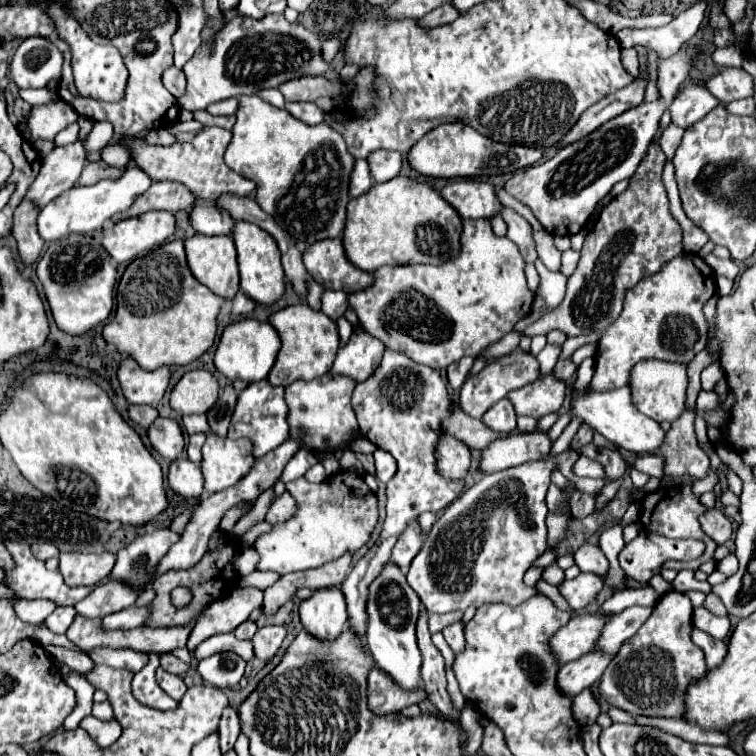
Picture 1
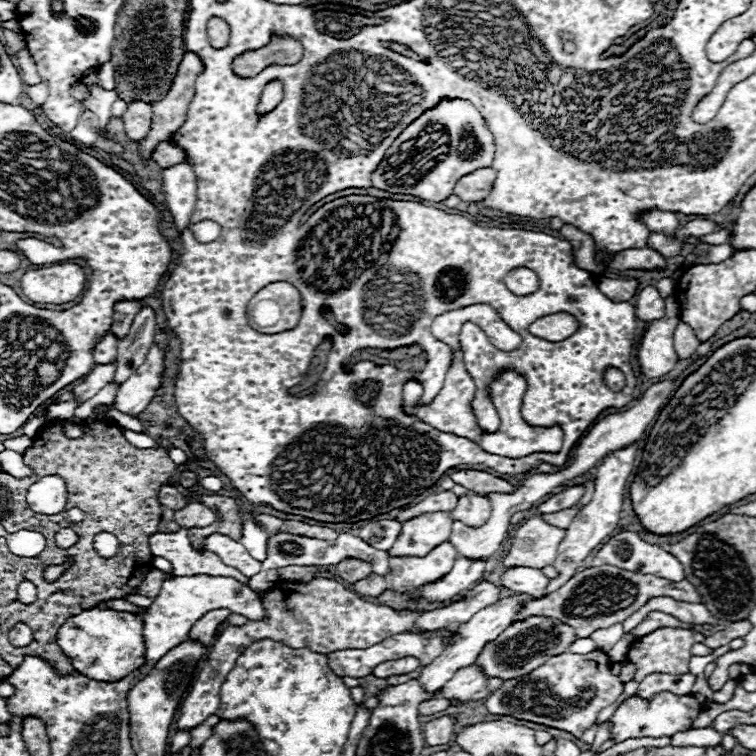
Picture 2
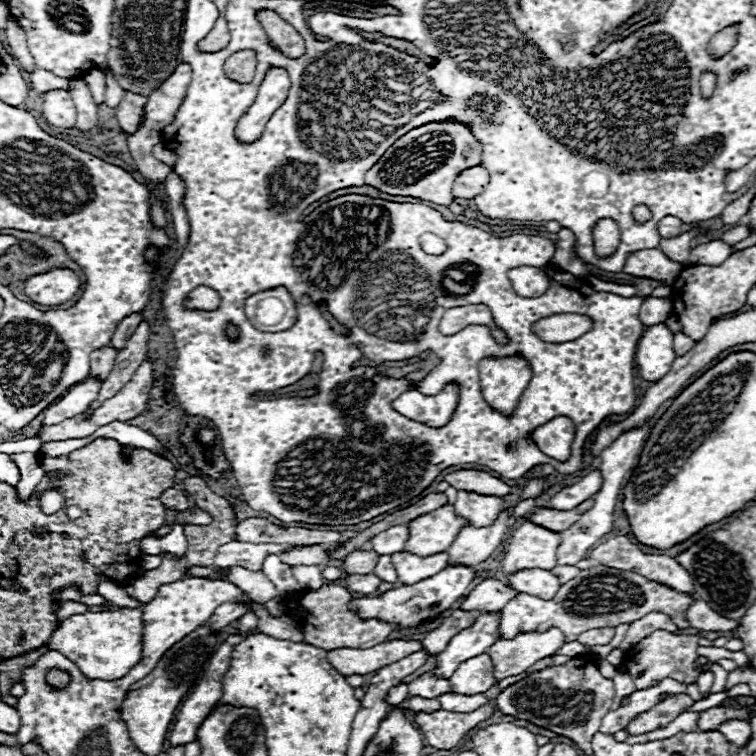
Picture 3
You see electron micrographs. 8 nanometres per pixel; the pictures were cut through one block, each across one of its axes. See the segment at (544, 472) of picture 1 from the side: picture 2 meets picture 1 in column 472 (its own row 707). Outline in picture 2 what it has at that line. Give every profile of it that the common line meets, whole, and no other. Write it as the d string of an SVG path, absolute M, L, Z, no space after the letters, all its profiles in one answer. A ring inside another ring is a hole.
M600 650L590 654L558 654L534 672L506 680L486 698L486 710L490 714L514 716L518 720L546 724L580 738L586 728L596 724L598 712L614 704L622 694L624 684L610 672L610 664L610 658Z

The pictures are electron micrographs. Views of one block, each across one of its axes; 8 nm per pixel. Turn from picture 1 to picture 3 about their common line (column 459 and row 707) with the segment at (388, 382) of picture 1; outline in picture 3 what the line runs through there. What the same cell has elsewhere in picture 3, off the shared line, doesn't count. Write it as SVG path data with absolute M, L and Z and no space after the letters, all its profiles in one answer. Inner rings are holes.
M484 704L482 708L458 714L458 712L414 712L414 722L420 732L426 736L428 744L438 750L450 750L458 746L458 742L480 722L488 720L496 712L494 704Z

